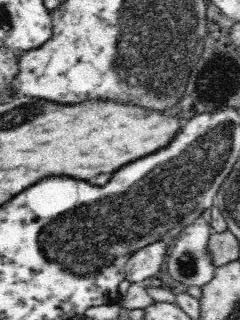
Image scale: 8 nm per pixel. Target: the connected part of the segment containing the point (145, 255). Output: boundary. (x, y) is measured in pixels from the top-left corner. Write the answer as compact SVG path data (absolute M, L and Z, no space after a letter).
M156 241L152 245L147 245L143 249L136 251L127 260L124 272L125 279L130 283L142 284L144 279L156 275L162 265L164 265L164 258L168 254L170 245L164 241Z

